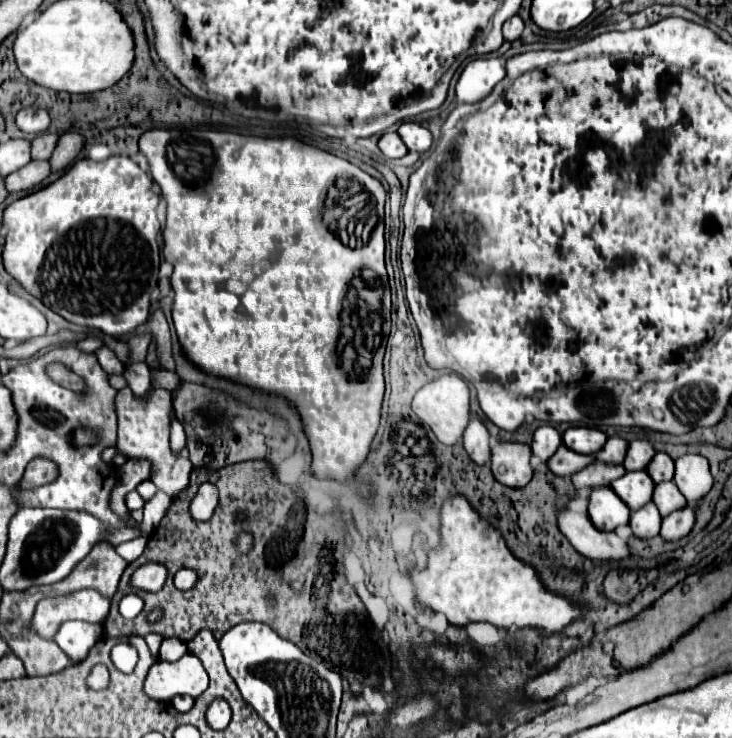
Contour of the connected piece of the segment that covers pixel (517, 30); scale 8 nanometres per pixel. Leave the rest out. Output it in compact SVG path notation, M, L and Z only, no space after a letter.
M515 15L515 17L511 17L511 19L505 21L505 25L503 25L503 37L507 41L519 39L521 33L523 33L523 19L519 15Z

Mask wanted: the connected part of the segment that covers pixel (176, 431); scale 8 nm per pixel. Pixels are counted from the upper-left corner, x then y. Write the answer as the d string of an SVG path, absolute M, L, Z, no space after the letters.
M177 417L171 421L171 447L173 451L179 451L185 447L185 429Z

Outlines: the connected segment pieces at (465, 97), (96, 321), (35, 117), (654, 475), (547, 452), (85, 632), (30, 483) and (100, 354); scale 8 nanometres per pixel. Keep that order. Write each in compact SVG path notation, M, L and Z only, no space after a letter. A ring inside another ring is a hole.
M473 59L457 81L457 103L477 103L505 77L505 59Z
M109 157L105 161L91 161L91 159L81 159L77 161L65 175L61 175L57 181L53 181L51 185L29 193L27 197L21 197L17 201L13 201L5 213L3 213L3 223L7 225L7 237L5 237L5 245L3 245L3 265L7 269L9 275L13 275L31 295L35 295L37 299L41 299L49 309L53 309L55 313L59 313L61 317L65 317L67 321L81 325L81 327L89 327L89 329L99 329L105 335L111 337L121 337L125 333L135 331L139 325L143 325L149 317L149 297L151 291L157 287L157 273L159 273L159 245L157 245L157 233L161 231L161 225L157 221L157 203L159 197L153 193L153 179L143 173L139 169L139 165L129 159L129 157Z
M27 107L17 113L15 123L25 135L39 135L39 133L45 133L49 127L49 113L45 109Z
M657 451L655 459L651 459L651 463L647 465L647 473L655 483L673 479L673 459L665 451Z
M541 425L535 435L533 435L533 443L531 443L531 451L533 455L537 455L539 459L547 461L555 451L557 447L561 445L561 435L555 427L551 425Z
M67 621L59 627L53 641L77 663L83 661L95 641L101 637L99 625L83 623L83 621Z
M33 459L25 471L25 477L23 477L23 487L25 489L31 489L31 487L39 487L43 483L49 483L53 477L57 475L57 469L55 465L51 465L51 461L47 459Z
M101 345L97 351L95 351L95 357L99 361L99 365L107 371L107 373L123 373L125 367L123 363L119 361L119 357L107 347L107 345Z

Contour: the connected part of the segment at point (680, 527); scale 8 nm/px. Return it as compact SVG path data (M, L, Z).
M689 505L683 507L683 511L673 511L671 515L663 517L661 537L667 541L677 541L691 531L693 523L695 523L695 513Z

